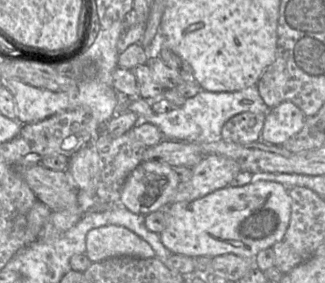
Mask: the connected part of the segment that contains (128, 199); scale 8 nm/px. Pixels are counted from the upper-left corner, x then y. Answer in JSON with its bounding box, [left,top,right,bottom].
[119,161,179,214]

